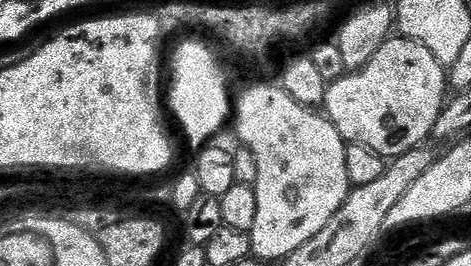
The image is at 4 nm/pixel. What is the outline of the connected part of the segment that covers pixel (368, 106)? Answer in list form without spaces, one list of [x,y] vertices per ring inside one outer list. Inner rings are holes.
[[[389,38],[383,43],[381,50],[377,50],[377,54],[373,54],[373,58],[362,66],[364,68],[360,72],[348,71],[337,82],[328,84],[325,101],[327,119],[333,122],[333,126],[348,144],[369,146],[369,150],[377,150],[377,154],[388,158],[420,147],[430,137],[449,96],[449,76],[444,64],[437,62],[437,58],[433,58],[433,54],[425,50],[421,42],[406,38]]]

